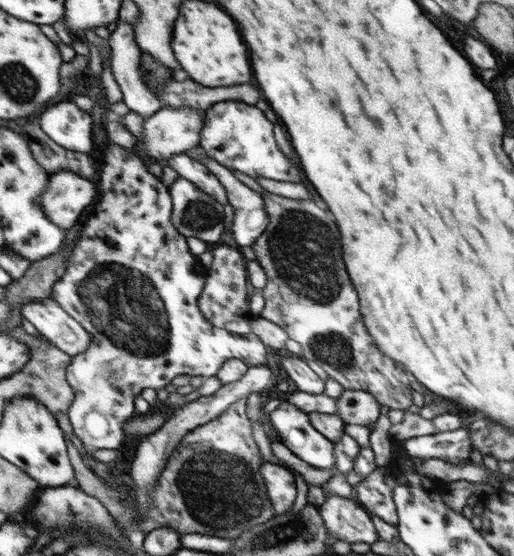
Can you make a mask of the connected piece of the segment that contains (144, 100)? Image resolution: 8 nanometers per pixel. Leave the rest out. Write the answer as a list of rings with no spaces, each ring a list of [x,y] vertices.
[[[117,20],[115,29],[110,33],[108,39],[111,50],[111,67],[114,77],[121,86],[124,93],[123,102],[130,110],[137,112],[144,119],[153,117],[161,108],[165,107],[163,101],[153,93],[143,80],[141,70],[142,51],[136,41],[136,35],[132,24]]]

